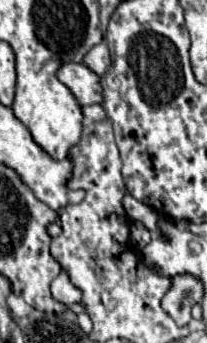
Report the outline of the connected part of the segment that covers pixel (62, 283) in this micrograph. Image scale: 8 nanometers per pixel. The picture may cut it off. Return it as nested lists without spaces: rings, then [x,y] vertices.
[[[64,271],[52,281],[52,295],[66,305],[78,303],[82,299],[82,291],[70,281],[68,273],[64,273]]]

